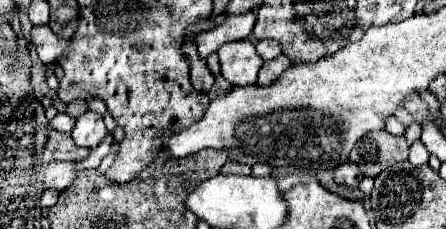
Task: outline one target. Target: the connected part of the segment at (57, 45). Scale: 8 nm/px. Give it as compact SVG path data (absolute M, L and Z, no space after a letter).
M49 26L33 28L31 40L39 48L37 52L39 52L39 58L43 64L57 64L57 60L71 46L71 38L59 38Z

